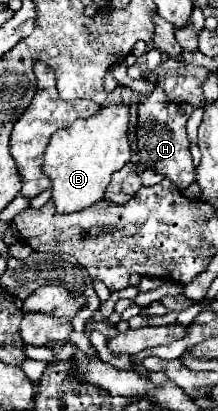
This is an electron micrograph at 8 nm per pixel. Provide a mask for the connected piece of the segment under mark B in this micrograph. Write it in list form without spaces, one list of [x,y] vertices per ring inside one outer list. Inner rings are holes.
[[[112,101],[88,119],[78,119],[70,127],[52,135],[44,153],[44,175],[52,181],[52,203],[58,213],[74,213],[104,197],[104,191],[112,179],[112,173],[122,169],[130,161],[128,129],[128,105],[124,101]]]

